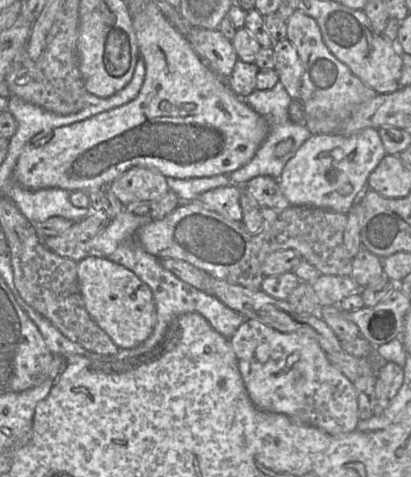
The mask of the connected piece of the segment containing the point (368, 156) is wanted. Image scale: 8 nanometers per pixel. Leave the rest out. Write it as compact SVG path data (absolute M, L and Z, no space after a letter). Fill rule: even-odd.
M376 128L350 136L314 135L286 163L278 182L290 206L311 206L347 214L367 188L368 178L387 155Z

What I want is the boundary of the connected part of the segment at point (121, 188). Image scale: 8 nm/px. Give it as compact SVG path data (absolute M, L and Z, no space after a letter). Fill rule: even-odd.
M135 167L108 185L125 208L142 202L160 199L168 191L167 177L159 171Z

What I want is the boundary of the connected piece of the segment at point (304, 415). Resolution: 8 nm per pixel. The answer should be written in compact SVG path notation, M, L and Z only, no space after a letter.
M246 319L230 337L230 344L247 393L257 408L283 414L294 423L316 427L332 436L357 429L360 419L356 387L330 363L313 337L301 332L279 332Z

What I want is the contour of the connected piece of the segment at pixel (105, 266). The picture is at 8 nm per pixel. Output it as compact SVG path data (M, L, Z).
M89 256L78 262L77 276L87 312L119 348L137 347L151 336L156 323L153 293L137 275L107 257Z

